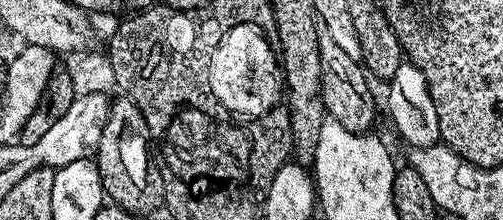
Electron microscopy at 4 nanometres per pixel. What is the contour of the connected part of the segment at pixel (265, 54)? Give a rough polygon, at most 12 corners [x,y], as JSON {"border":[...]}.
{"border":[[237,23],[211,63],[227,113],[277,108],[282,69],[256,23]]}

